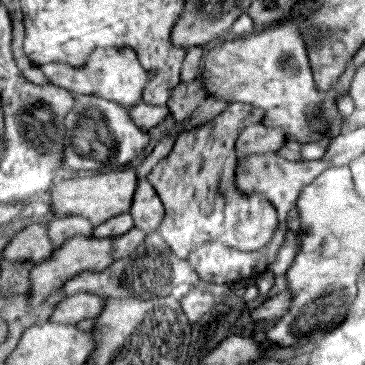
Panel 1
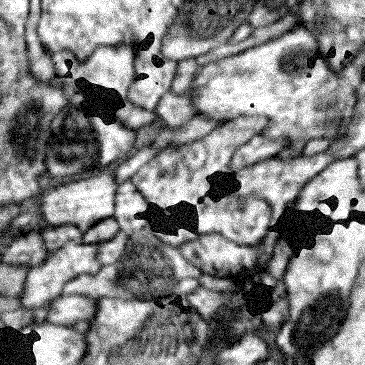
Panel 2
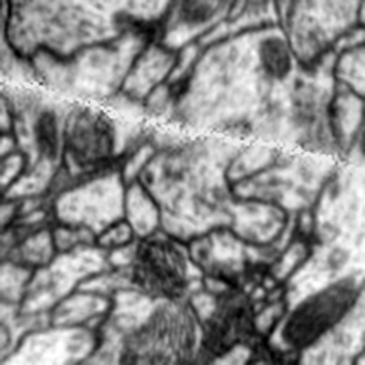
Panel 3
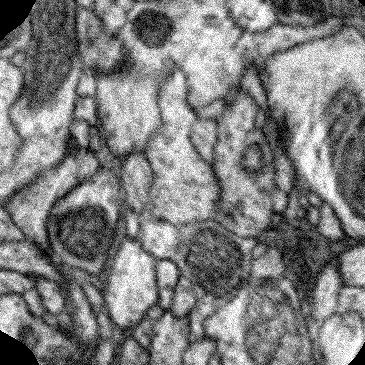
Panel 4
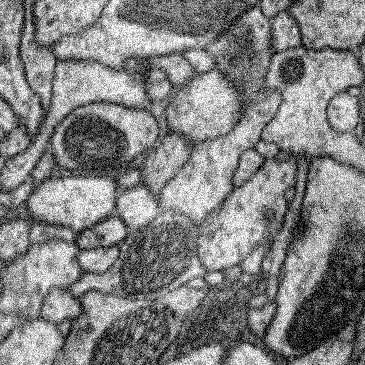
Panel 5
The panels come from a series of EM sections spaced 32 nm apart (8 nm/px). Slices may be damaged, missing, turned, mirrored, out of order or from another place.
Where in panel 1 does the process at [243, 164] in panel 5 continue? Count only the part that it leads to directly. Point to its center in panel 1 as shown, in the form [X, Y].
[260, 139]

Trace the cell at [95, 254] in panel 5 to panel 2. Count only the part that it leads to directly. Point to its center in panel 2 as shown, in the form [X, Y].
[110, 252]

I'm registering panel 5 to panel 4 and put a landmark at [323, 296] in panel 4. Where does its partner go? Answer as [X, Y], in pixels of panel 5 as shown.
[195, 364]

